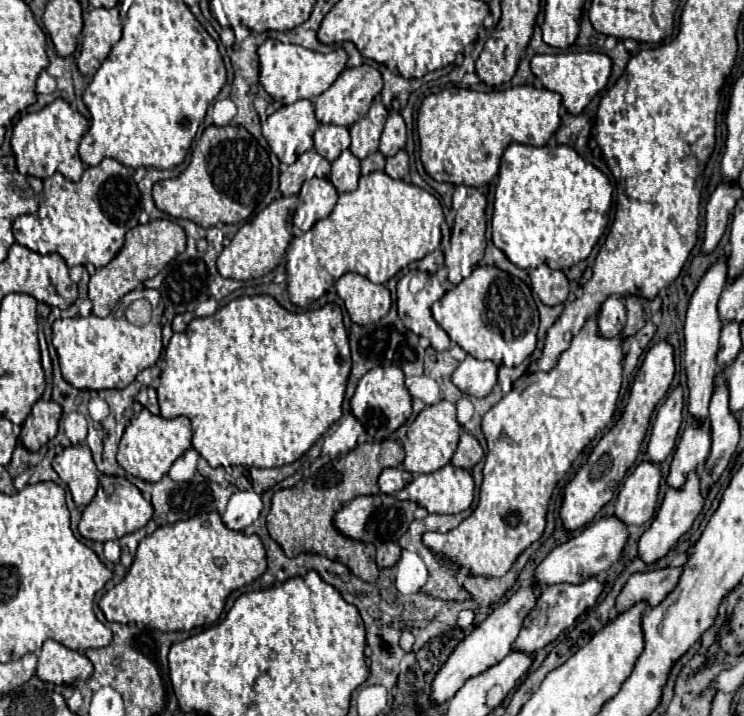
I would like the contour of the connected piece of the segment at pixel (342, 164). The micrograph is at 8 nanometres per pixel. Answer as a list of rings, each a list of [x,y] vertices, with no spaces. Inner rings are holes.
[[[344,151],[332,163],[332,173],[328,179],[338,189],[338,193],[354,191],[358,185],[358,179],[360,179],[360,161],[350,151]]]

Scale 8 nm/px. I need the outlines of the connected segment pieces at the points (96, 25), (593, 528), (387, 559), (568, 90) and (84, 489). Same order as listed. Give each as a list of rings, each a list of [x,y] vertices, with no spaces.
[[[92,9],[84,19],[82,51],[78,57],[78,69],[82,75],[94,75],[108,57],[112,45],[122,35],[122,23],[118,9]]]
[[[608,515],[598,519],[592,525],[586,525],[580,535],[570,537],[566,543],[558,545],[548,553],[548,557],[536,569],[536,585],[546,587],[552,583],[582,583],[590,575],[600,575],[612,563],[618,561],[624,545],[628,541],[628,525],[620,521],[616,515]]]
[[[386,543],[386,545],[380,545],[378,551],[376,551],[376,565],[378,569],[386,569],[386,567],[394,567],[400,559],[400,547],[396,543]]]
[[[582,51],[582,53],[560,53],[560,55],[536,55],[530,67],[532,73],[542,81],[542,85],[548,91],[562,95],[562,105],[566,107],[566,111],[578,115],[592,101],[592,97],[606,87],[612,71],[612,61],[604,53]]]
[[[72,445],[64,449],[60,455],[54,457],[52,467],[58,477],[68,485],[76,507],[82,509],[94,499],[100,477],[86,445]]]

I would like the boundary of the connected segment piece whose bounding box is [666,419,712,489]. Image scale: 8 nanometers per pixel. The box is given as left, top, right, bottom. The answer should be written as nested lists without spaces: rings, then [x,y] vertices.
[[[692,419],[680,437],[680,443],[676,447],[676,453],[670,465],[670,473],[666,479],[670,487],[676,487],[676,489],[682,487],[686,481],[686,475],[698,469],[700,465],[704,465],[710,453],[710,441],[712,441],[712,433],[710,433],[708,419],[704,421]]]

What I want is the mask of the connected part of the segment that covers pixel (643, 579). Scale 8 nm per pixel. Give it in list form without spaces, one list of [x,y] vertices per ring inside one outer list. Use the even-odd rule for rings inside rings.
[[[684,565],[652,569],[644,573],[634,573],[624,585],[622,593],[616,599],[616,611],[622,613],[638,601],[646,601],[650,607],[658,605],[678,583]]]

